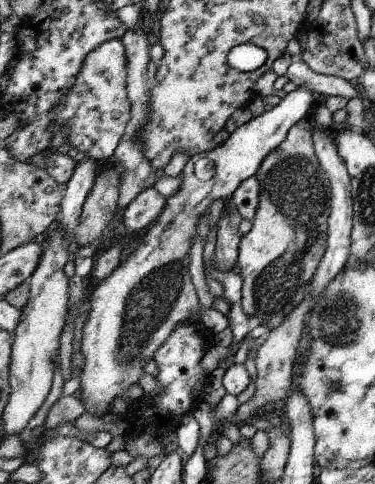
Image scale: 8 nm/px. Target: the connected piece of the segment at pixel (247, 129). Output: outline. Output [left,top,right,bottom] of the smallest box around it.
[76,85,313,418]

